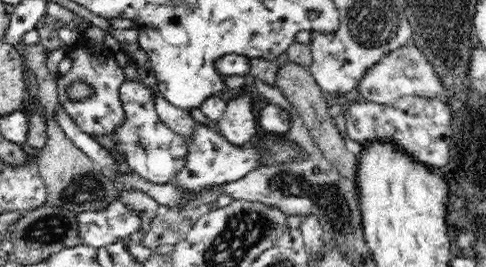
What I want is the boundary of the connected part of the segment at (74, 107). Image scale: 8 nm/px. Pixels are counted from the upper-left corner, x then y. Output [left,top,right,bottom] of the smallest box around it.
[56,33,125,137]

